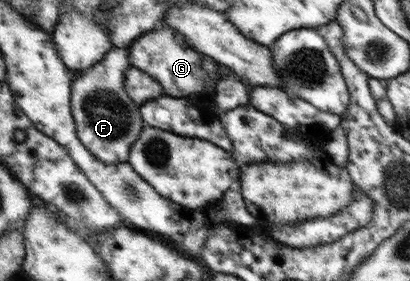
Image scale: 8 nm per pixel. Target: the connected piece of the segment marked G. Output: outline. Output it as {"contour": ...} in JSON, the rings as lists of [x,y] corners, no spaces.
{"contour":[[[162,26],[136,38],[128,47],[131,66],[152,75],[164,87],[165,94],[181,98],[208,89],[208,82],[226,72],[223,67],[207,54],[191,47],[187,39],[171,26]]]}

